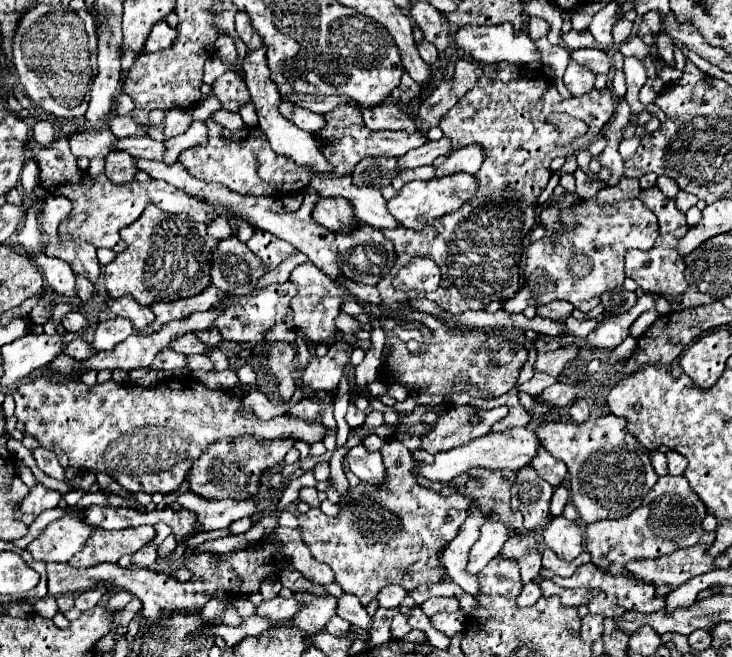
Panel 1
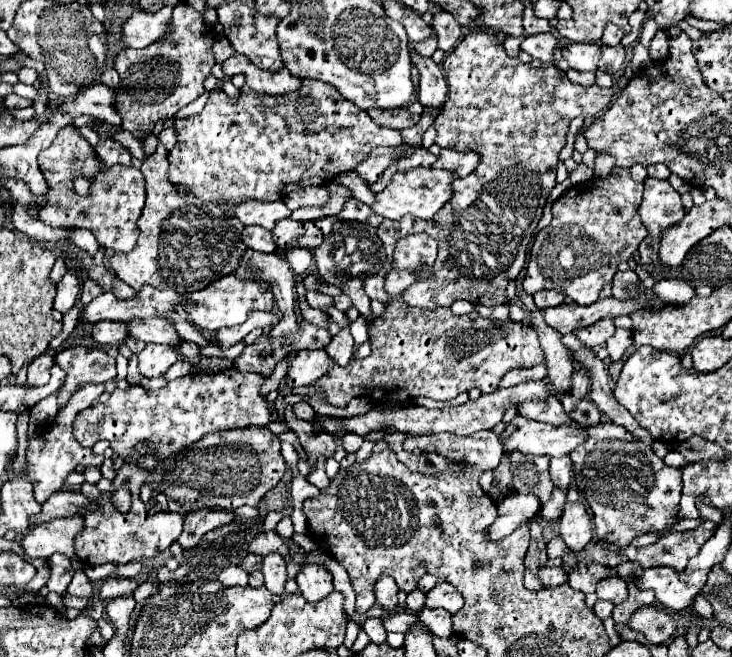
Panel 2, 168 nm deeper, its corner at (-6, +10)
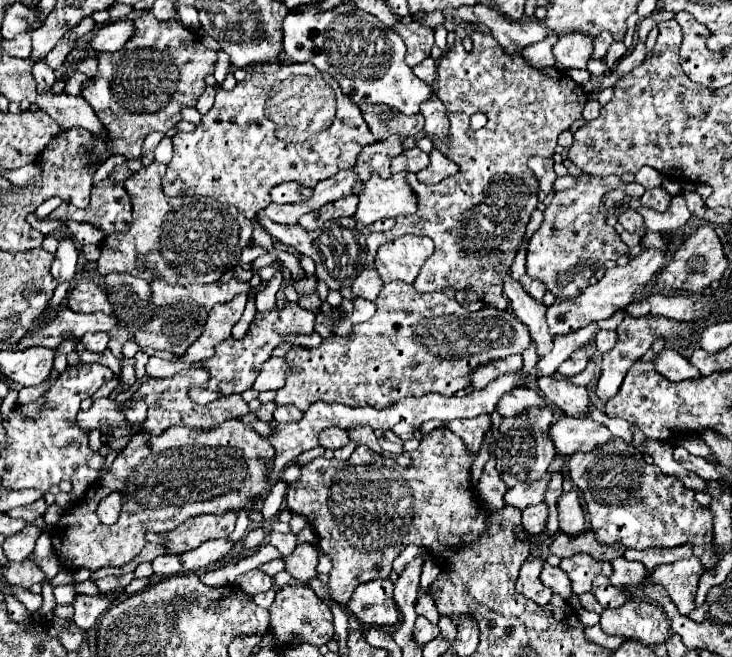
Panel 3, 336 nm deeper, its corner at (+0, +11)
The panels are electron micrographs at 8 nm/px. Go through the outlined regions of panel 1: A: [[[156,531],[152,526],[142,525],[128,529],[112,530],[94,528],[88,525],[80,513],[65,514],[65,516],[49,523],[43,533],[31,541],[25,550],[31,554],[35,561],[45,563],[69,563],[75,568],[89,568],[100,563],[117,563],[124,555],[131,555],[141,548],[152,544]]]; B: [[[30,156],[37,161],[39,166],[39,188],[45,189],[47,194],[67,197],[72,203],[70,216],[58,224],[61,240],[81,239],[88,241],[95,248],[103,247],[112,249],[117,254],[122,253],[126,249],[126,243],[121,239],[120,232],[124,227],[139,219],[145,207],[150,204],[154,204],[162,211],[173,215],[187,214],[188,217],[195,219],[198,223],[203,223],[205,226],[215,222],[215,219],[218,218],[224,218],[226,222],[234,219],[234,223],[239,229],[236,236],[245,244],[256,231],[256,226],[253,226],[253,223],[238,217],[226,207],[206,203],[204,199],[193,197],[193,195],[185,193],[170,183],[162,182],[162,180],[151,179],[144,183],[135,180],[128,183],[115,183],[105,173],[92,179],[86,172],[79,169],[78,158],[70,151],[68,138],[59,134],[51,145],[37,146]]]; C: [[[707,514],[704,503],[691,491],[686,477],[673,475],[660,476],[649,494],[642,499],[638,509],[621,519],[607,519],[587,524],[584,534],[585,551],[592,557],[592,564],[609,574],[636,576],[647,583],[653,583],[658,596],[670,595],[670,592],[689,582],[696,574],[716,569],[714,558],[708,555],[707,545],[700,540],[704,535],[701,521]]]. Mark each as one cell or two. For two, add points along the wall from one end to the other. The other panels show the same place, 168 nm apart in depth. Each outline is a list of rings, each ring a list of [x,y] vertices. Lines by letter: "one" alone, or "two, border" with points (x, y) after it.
A: two, border (95, 528), (82, 547), (68, 562)
B: one
C: two, border (700, 540), (653, 558), (632, 559), (626, 565), (632, 575)

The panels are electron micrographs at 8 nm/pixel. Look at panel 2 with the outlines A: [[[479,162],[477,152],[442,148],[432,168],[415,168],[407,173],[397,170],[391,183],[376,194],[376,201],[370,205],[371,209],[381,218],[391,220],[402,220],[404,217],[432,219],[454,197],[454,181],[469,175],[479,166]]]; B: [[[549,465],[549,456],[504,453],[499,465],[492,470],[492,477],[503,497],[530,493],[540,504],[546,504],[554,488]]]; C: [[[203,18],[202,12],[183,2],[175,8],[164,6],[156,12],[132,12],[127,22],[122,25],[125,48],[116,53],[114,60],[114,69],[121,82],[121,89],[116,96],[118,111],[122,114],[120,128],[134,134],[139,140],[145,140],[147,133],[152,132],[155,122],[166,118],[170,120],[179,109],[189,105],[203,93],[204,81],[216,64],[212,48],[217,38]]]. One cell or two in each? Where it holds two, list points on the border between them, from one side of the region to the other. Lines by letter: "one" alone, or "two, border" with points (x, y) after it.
A: two, border (432, 168), (446, 168), (455, 172), (460, 177)
B: two, border (508, 454), (512, 486), (518, 493)
C: two, border (173, 8), (170, 22), (161, 37), (142, 48), (125, 48)

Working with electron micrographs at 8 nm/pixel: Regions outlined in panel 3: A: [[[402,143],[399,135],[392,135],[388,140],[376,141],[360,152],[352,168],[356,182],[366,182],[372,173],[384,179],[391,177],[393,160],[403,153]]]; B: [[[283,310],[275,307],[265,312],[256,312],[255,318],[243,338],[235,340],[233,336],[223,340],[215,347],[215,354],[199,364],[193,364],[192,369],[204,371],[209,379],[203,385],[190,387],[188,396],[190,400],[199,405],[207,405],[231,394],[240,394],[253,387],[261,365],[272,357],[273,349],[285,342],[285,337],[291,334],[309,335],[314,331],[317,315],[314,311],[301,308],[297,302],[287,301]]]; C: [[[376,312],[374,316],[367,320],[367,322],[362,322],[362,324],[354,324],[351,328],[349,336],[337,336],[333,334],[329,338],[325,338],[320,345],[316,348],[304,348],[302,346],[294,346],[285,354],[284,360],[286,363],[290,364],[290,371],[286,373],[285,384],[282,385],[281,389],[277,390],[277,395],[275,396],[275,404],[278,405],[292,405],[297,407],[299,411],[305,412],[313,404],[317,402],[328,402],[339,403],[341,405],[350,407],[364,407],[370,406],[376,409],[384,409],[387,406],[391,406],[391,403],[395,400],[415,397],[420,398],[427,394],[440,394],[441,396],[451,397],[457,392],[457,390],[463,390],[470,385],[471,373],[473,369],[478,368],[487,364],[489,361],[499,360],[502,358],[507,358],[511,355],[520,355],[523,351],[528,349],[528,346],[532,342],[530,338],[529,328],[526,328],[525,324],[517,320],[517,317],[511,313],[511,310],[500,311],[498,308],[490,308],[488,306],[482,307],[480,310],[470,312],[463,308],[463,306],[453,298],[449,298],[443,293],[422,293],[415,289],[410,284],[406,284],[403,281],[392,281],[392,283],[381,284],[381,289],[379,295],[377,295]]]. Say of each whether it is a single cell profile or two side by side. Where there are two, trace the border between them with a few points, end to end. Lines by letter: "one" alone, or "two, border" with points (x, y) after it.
A: one
B: one
C: one

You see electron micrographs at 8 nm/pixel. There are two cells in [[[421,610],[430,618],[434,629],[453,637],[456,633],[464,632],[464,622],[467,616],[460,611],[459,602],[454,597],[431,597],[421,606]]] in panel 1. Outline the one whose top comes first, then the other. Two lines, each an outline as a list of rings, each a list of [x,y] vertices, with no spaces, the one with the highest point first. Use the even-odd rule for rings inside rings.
[[[431,597],[420,607],[429,618],[438,613],[453,613],[454,611],[460,610],[459,602],[454,597]]]
[[[454,611],[453,613],[438,613],[430,618],[430,623],[434,629],[447,635],[447,637],[453,637],[456,633],[464,632],[464,622],[466,622],[467,616],[464,615],[464,611]]]

